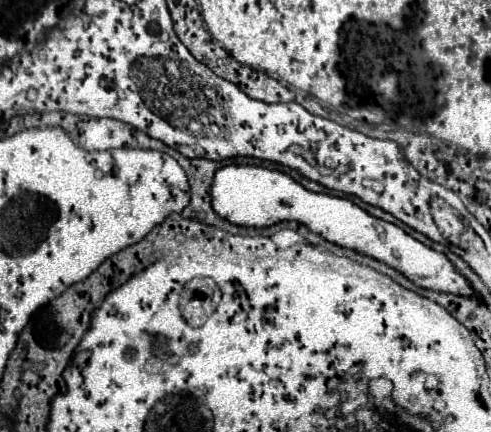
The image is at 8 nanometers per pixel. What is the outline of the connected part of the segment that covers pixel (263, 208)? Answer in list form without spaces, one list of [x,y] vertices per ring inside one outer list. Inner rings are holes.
[[[261,165],[221,167],[215,173],[211,185],[211,205],[219,217],[227,219],[233,225],[269,227],[279,221],[303,223],[313,233],[319,233],[323,239],[331,243],[337,243],[347,249],[355,249],[363,255],[387,263],[389,267],[401,271],[419,287],[441,291],[441,293],[453,293],[459,297],[475,297],[471,283],[457,273],[453,263],[443,253],[425,247],[397,225],[369,215],[349,199],[307,191],[283,171],[267,169]]]

